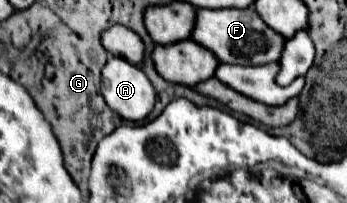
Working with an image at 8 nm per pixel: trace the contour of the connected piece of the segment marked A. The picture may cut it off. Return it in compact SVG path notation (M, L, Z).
M111 56L103 68L101 94L125 120L143 120L155 106L155 88L145 72L119 56Z

